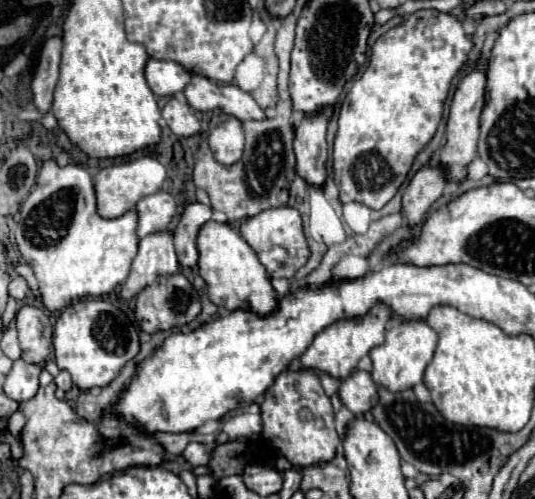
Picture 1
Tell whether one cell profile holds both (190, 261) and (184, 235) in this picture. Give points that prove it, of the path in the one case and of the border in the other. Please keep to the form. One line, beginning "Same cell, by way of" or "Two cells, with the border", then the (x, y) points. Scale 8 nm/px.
Same cell, by way of (191, 257)

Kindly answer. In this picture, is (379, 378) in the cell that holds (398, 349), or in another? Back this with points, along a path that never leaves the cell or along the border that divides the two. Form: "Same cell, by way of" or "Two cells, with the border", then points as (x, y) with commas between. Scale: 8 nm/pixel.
Same cell, by way of (382, 363)

